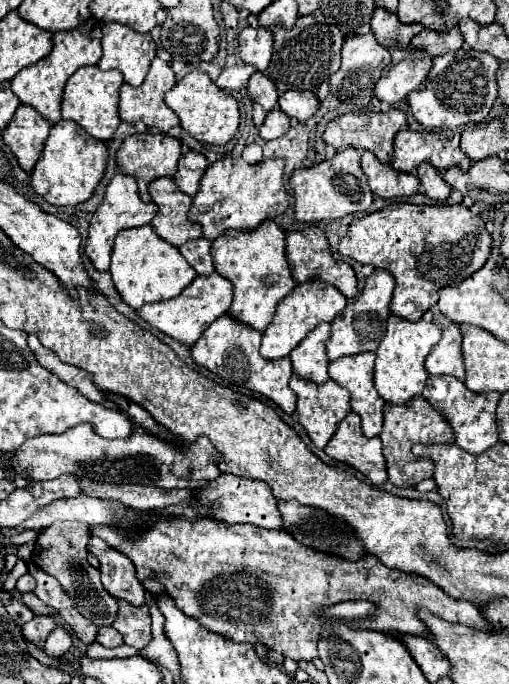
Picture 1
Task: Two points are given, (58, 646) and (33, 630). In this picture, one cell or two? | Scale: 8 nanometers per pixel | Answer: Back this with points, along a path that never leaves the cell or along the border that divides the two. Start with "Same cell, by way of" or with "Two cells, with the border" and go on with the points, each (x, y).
Two cells, with the border (41, 648), (44, 646), (48, 635), (59, 624)

